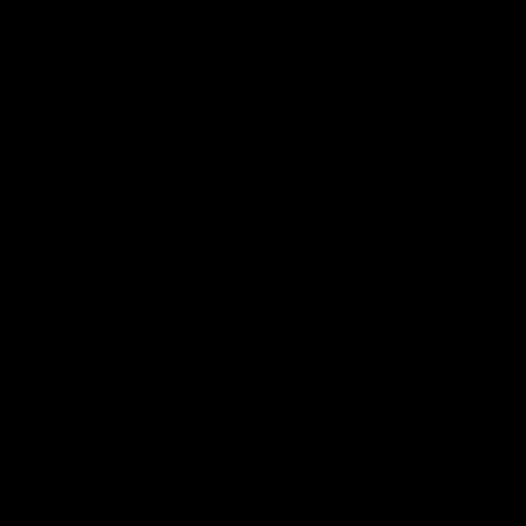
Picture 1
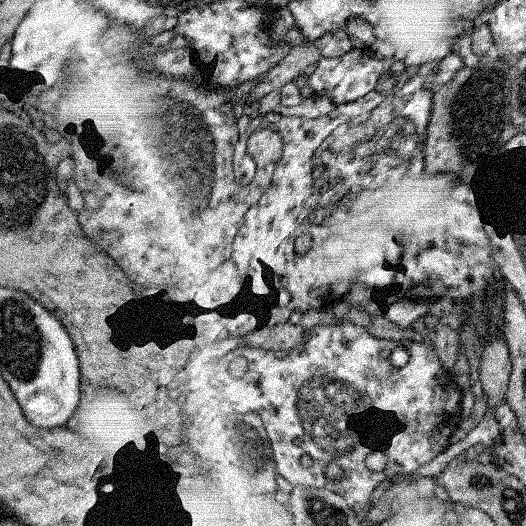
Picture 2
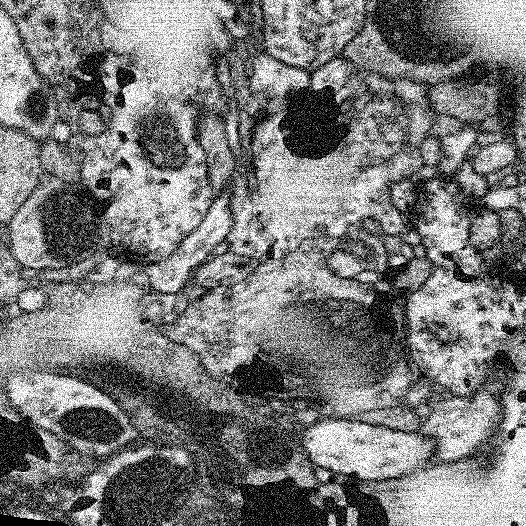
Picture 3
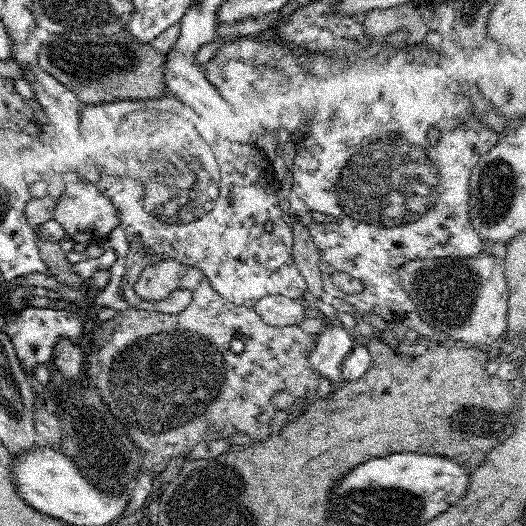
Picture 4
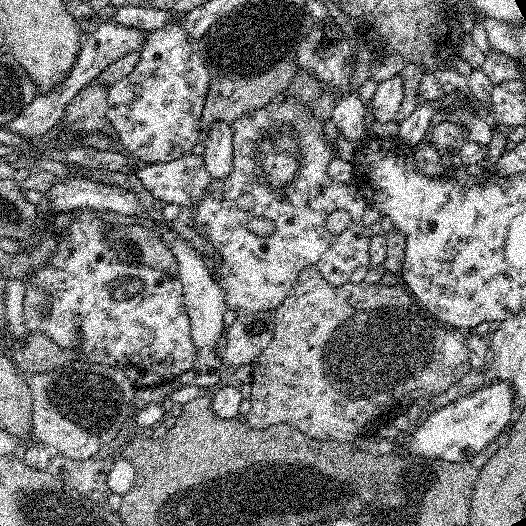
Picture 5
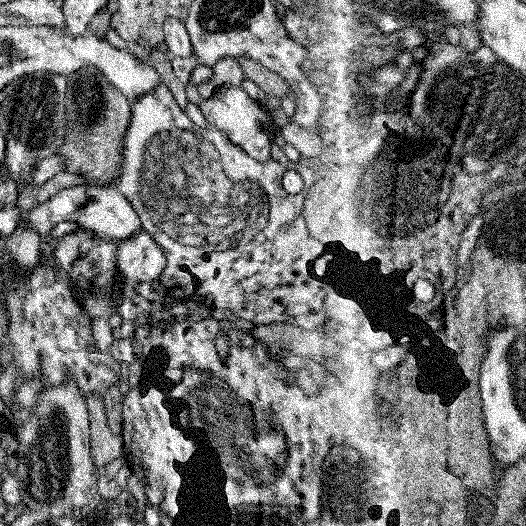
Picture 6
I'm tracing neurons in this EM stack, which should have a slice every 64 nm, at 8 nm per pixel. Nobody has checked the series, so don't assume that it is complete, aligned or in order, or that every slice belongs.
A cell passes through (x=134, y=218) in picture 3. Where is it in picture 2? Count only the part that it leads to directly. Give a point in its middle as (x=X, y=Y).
(x=328, y=401)

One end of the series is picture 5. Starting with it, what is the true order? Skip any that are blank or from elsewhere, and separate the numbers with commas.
5, 3, 2, 4, 6

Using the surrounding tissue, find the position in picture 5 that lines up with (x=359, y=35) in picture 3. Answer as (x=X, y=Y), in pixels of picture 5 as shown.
(x=209, y=87)

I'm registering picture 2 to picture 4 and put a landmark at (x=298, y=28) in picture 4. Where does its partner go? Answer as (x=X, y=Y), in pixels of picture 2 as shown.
(x=497, y=284)

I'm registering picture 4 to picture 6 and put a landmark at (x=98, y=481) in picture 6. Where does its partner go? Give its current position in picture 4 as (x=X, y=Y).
(x=439, y=4)

